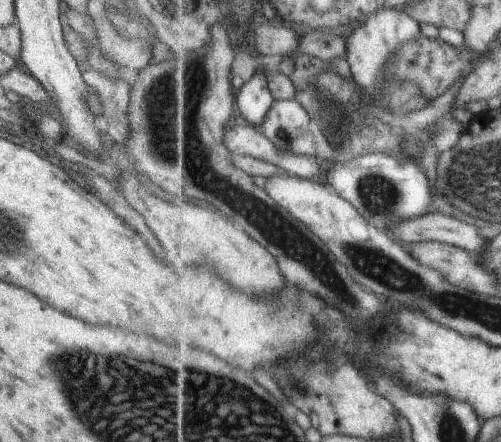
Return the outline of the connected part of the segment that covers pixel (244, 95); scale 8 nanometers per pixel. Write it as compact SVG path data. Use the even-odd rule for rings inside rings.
M256 71L251 79L236 92L236 95L237 113L240 113L250 125L262 128L275 103L272 91L268 89L266 73Z

